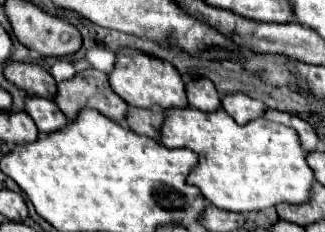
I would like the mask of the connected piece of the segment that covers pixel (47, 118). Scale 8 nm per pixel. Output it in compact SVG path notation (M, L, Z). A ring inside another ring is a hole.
M31 96L25 100L25 112L33 118L41 134L49 134L55 130L61 130L67 124L65 114L57 108L57 104L49 98Z

